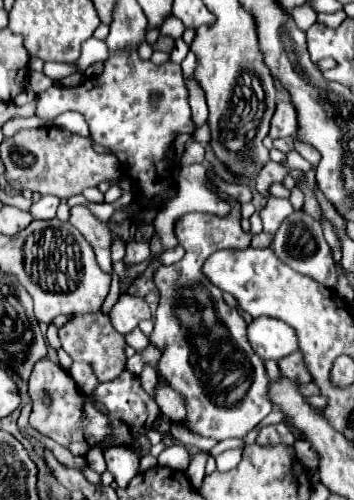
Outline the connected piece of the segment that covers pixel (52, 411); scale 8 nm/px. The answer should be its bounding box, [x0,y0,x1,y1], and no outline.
[29,360,159,458]

